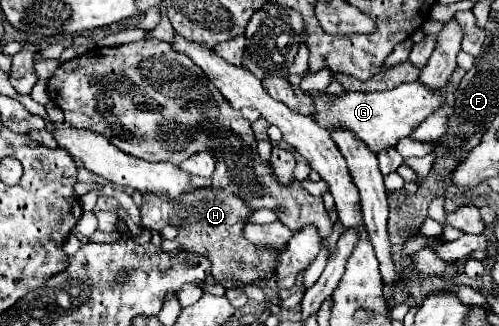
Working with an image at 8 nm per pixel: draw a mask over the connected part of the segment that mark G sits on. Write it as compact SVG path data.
M422 82L400 84L384 92L346 92L340 96L322 96L314 102L310 114L318 126L326 130L350 130L374 154L394 148L400 138L424 122L438 106L442 106L442 90L428 90Z

